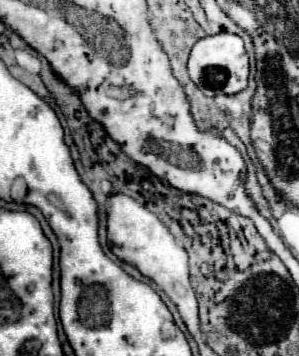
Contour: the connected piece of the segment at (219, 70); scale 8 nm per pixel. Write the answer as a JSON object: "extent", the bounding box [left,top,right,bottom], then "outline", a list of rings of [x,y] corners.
{"extent":[188,33,250,95],"outline":[[[218,33],[218,35],[208,35],[204,39],[200,39],[190,53],[188,59],[188,73],[190,79],[204,89],[224,95],[234,95],[240,93],[248,87],[248,75],[250,75],[250,59],[248,59],[248,51],[244,47],[244,41],[240,35],[234,33]]]}

